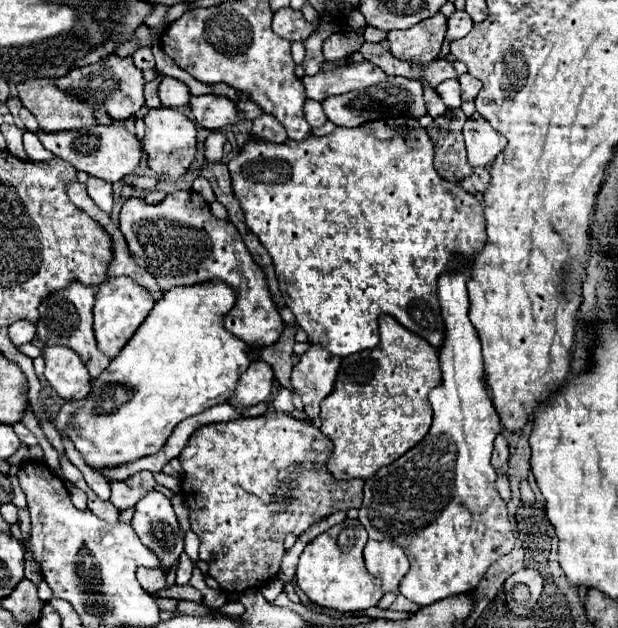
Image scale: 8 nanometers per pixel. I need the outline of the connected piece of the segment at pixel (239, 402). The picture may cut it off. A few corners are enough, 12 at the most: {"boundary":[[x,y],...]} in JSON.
{"boundary":[[255,360],[227,402],[243,410],[269,400],[273,368]]}

